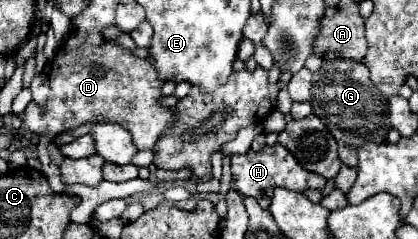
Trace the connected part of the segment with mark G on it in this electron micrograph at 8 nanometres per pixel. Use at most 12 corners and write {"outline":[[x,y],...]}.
{"outline":[[324,61],[310,103],[344,165],[386,141],[388,99],[364,63]]}

